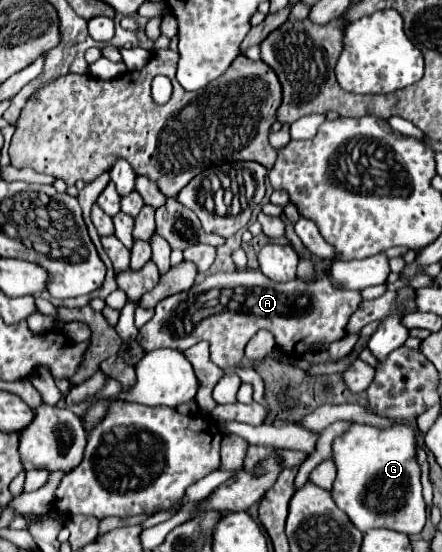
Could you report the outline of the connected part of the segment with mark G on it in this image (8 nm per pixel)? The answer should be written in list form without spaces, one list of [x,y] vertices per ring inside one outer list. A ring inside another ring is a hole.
[[[394,422],[388,430],[354,424],[332,444],[332,458],[338,468],[332,498],[360,530],[388,528],[402,534],[420,534],[426,522],[426,502],[422,498],[420,468],[416,464],[416,432]]]

